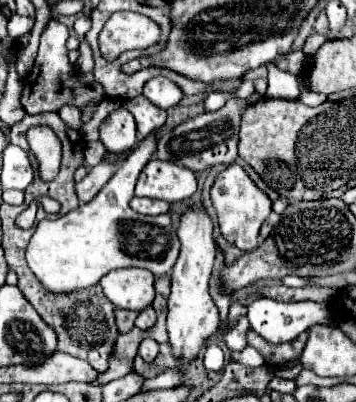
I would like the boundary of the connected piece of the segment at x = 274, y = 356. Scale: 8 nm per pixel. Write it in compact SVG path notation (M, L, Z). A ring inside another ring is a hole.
M250 330L246 332L248 346L254 346L264 356L264 360L266 360L264 364L272 370L282 368L288 362L294 362L300 356L306 340L308 340L308 330L302 332L292 344L268 344L266 340L260 340L260 336L256 336L254 332L250 332Z

